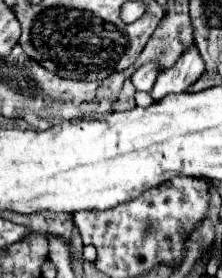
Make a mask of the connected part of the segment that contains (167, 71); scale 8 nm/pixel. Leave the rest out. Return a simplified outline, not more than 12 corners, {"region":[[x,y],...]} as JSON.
{"region":[[196,44],[172,68],[164,68],[152,88],[160,100],[186,92],[204,72]]}

